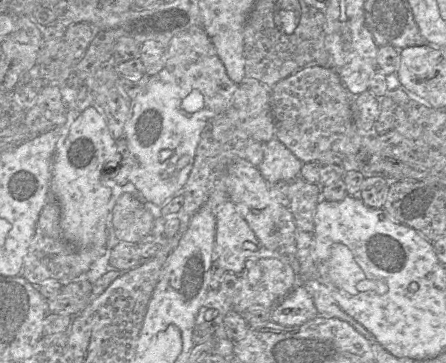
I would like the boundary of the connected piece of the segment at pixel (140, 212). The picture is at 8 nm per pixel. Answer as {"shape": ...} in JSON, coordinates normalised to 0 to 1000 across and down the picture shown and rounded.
{"shape":[[[276,529],[249,576],[249,609],[260,656],[274,667],[307,672],[339,642],[345,598],[321,548],[289,529]]]}

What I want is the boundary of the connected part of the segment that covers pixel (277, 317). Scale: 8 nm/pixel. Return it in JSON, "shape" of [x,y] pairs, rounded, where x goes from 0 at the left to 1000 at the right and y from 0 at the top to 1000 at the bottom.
{"shape":[[[668,780],[608,860],[608,882],[635,898],[670,898],[713,871],[693,802]]]}

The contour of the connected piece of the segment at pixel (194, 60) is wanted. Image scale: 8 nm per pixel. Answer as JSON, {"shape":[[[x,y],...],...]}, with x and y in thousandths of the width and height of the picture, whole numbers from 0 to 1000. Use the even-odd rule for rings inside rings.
{"shape":[[[448,69],[433,72],[381,110],[370,187],[401,237],[404,298],[413,311],[439,309],[433,322],[469,336],[520,287],[536,231],[511,212],[473,110]]]}

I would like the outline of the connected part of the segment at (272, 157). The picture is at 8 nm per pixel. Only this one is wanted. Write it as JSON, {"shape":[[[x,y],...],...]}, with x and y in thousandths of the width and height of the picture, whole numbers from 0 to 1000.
{"shape":[[[614,377],[590,397],[590,441],[576,463],[601,504],[652,501],[670,488],[677,452]]]}

